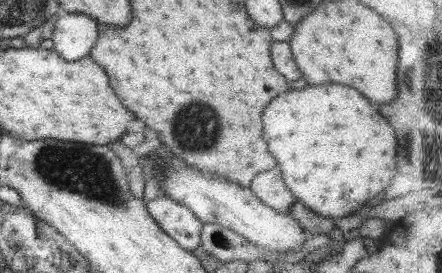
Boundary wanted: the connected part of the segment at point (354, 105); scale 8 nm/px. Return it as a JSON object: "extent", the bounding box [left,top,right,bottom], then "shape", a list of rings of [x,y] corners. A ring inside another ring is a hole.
{"extent":[264,83,396,219],"shape":[[[334,83],[288,91],[270,101],[264,111],[264,139],[276,157],[286,187],[298,202],[318,215],[336,219],[362,209],[366,201],[382,193],[396,175],[396,135],[388,121],[356,89]]]}

